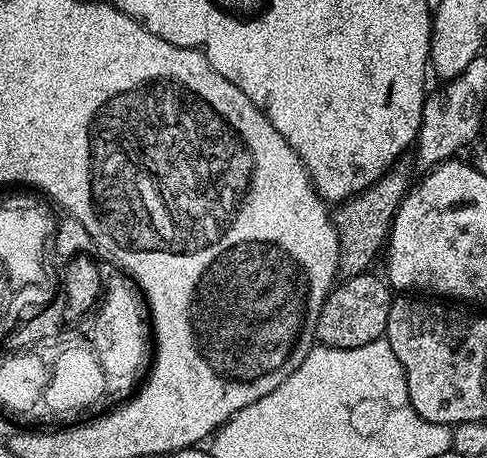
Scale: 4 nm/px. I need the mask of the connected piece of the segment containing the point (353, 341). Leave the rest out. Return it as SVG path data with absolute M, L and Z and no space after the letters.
M374 273L357 274L346 281L341 280L324 300L316 328L319 344L329 346L331 349L349 349L362 347L366 343L383 338L394 300L391 288L381 276L378 278Z

